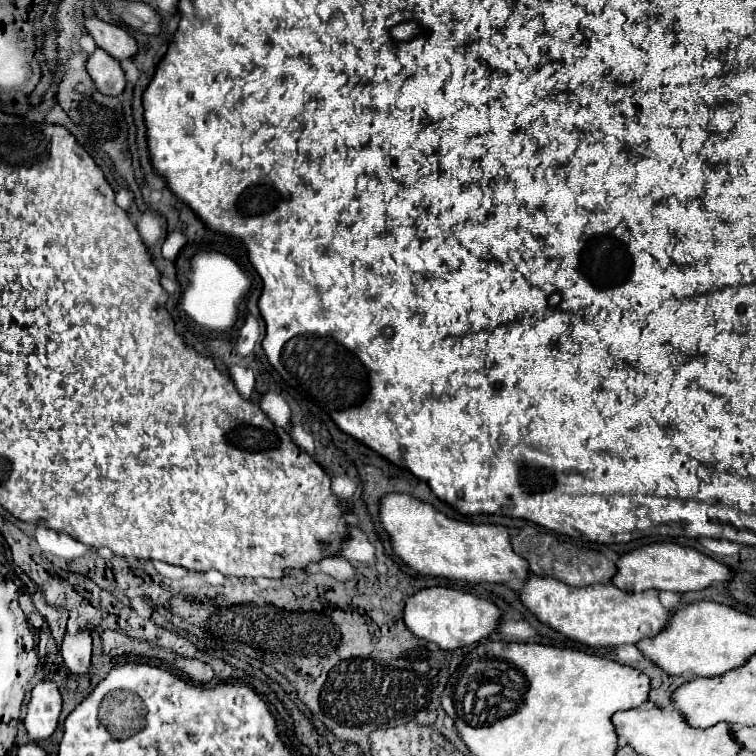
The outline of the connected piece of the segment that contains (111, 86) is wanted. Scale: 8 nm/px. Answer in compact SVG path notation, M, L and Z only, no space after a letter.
M96 49L94 55L88 57L86 67L90 77L94 79L94 85L100 89L102 95L110 95L110 97L122 95L126 87L126 77L120 63L114 57L104 53L102 49Z

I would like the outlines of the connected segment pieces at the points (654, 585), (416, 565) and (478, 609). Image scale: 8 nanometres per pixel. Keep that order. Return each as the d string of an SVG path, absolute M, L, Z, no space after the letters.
M654 543L640 549L634 549L620 557L616 563L618 573L612 579L612 585L616 585L622 591L646 591L646 589L658 589L658 591L702 591L708 589L712 583L726 583L732 579L734 571L714 561L712 557L704 555L698 549L682 547L678 543Z
M392 493L382 499L380 509L380 523L392 537L394 553L418 573L428 573L434 577L444 577L450 581L488 581L488 583L508 583L512 579L526 579L530 573L530 565L526 565L524 557L518 557L510 547L510 531L502 525L488 525L488 523L466 523L444 515L442 511L434 509L430 503L420 501L412 495Z
M428 587L418 591L406 601L404 607L404 623L406 627L442 649L458 649L464 645L480 643L498 631L502 621L502 611L488 599L478 595L450 589L450 587Z

